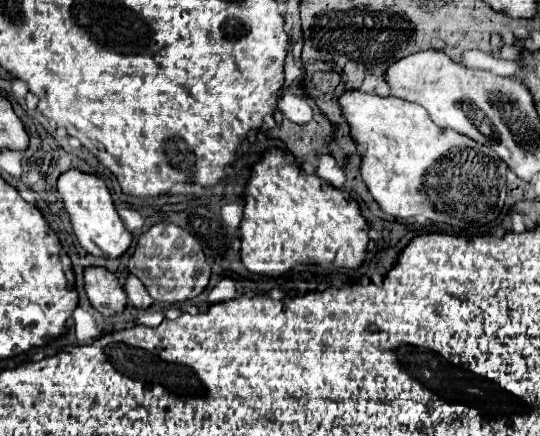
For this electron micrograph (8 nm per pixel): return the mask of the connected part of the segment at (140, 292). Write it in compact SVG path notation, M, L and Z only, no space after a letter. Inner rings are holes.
M130 274L130 276L126 278L124 288L126 288L128 300L130 300L130 304L132 304L134 308L142 308L142 310L146 310L146 308L150 308L150 306L154 304L154 300L148 296L148 290L144 288L144 284L142 284L136 276Z

